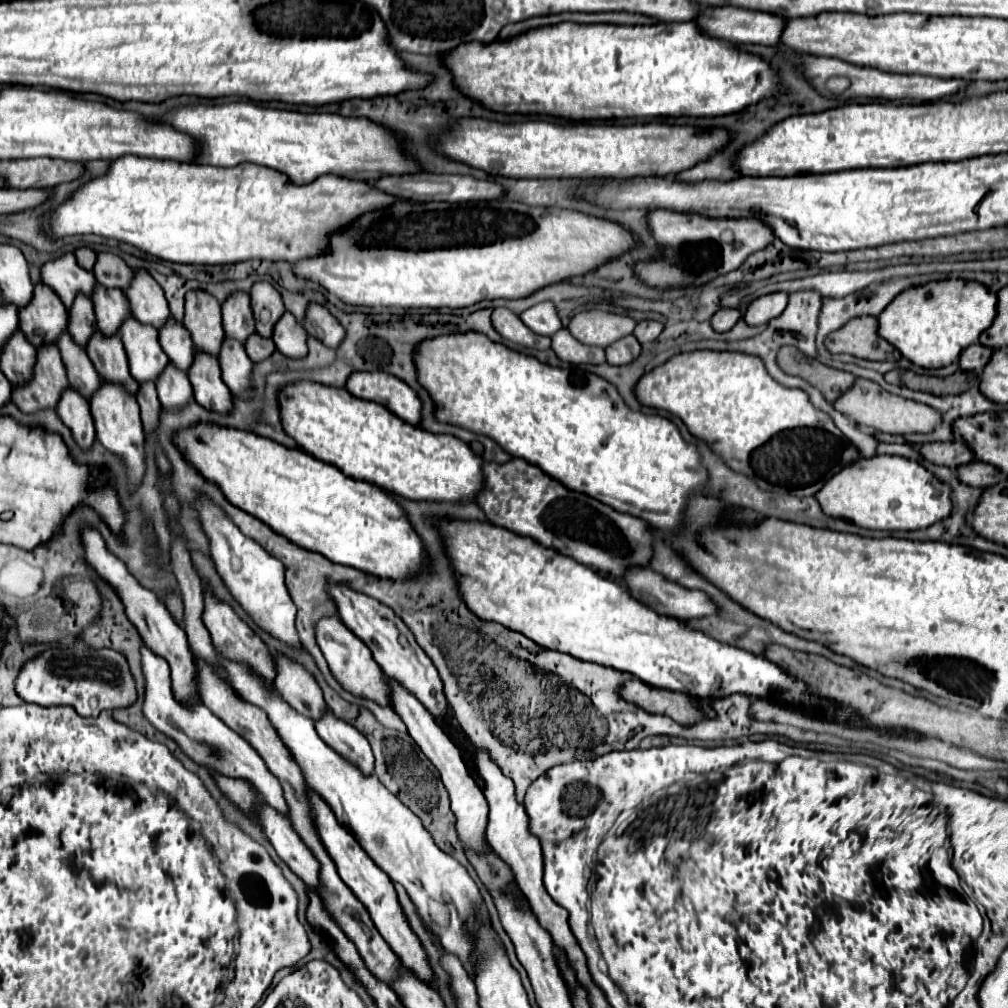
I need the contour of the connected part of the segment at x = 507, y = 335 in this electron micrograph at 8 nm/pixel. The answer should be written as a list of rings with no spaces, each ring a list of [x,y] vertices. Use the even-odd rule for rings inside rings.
[[[498,307],[494,309],[492,313],[492,325],[494,329],[506,339],[506,341],[512,341],[516,345],[522,345],[522,347],[536,347],[538,343],[538,335],[534,331],[530,331],[522,319],[512,313],[510,309],[506,307]]]

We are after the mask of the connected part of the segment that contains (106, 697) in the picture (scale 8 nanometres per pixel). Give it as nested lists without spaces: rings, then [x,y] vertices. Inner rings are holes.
[[[46,649],[22,665],[14,689],[26,703],[70,705],[82,717],[98,717],[104,709],[126,707],[136,701],[136,683],[128,663],[112,649]]]

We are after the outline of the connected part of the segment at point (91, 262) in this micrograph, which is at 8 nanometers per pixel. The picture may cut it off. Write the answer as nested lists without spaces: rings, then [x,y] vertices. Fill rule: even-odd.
[[[82,247],[76,251],[76,259],[78,259],[78,265],[84,267],[86,271],[92,271],[94,265],[96,265],[96,253],[88,247]]]

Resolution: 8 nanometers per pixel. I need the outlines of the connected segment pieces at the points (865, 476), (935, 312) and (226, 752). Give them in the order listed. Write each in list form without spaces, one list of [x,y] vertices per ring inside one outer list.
[[[876,455],[836,473],[818,493],[822,511],[830,517],[840,517],[866,529],[882,531],[916,531],[926,529],[954,513],[950,485],[938,481],[918,461],[894,455]]]
[[[948,279],[948,281],[936,281],[922,287],[912,287],[900,293],[896,301],[890,303],[890,309],[886,307],[878,315],[878,335],[882,335],[890,345],[894,345],[906,359],[912,363],[926,367],[926,369],[940,369],[942,365],[952,365],[958,361],[958,353],[966,349],[968,345],[976,343],[978,337],[990,327],[990,323],[996,317],[996,303],[998,297],[988,287],[976,281],[962,281],[962,279]]]
[[[140,647],[140,655],[142,655],[142,673],[146,679],[146,693],[144,693],[144,705],[142,705],[142,713],[144,717],[164,735],[168,735],[170,739],[174,739],[178,743],[178,747],[198,765],[216,771],[224,777],[232,777],[232,779],[244,779],[248,781],[252,787],[256,787],[258,795],[264,797],[264,801],[270,801],[270,805],[274,809],[278,809],[280,813],[288,813],[286,801],[282,797],[282,787],[278,783],[278,779],[268,771],[268,767],[264,765],[262,757],[234,731],[230,731],[230,727],[218,719],[206,705],[196,703],[196,705],[186,705],[182,701],[178,701],[174,697],[174,689],[172,689],[172,681],[170,681],[170,667],[168,663],[154,655],[148,647]]]

